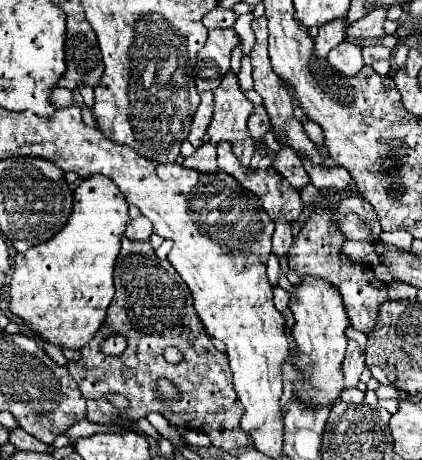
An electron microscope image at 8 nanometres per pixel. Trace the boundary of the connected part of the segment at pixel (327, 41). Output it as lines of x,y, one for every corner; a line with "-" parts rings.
333,19
325,23
325,27
319,27
319,33
315,37
315,53
319,57
327,57
333,47
345,41
345,31
349,25
349,19

